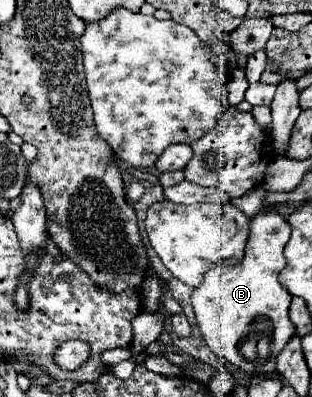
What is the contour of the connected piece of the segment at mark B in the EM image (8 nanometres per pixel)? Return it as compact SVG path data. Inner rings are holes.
M275 210L257 214L251 220L251 234L247 240L245 258L237 266L207 272L203 284L191 294L201 336L207 340L215 354L223 356L227 362L241 368L243 372L273 374L277 370L277 354L295 336L295 326L289 320L291 294L279 280L281 270L287 266L283 248L289 240L289 232L289 224ZM257 320L265 322L265 326L259 326L259 336L255 344L257 358L247 358L241 354L241 348L251 330L251 324Z

